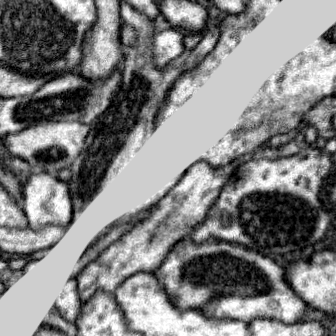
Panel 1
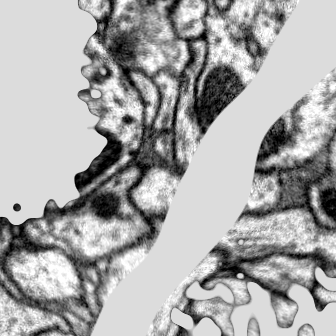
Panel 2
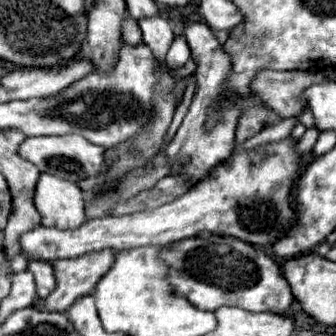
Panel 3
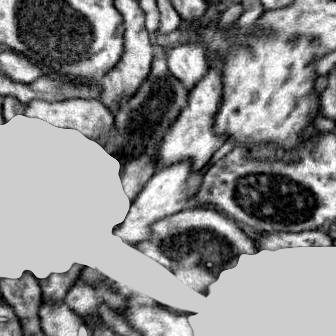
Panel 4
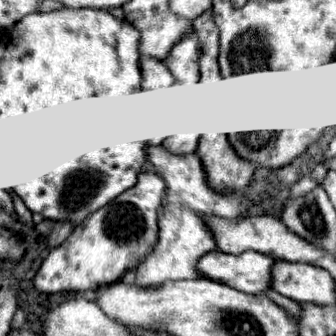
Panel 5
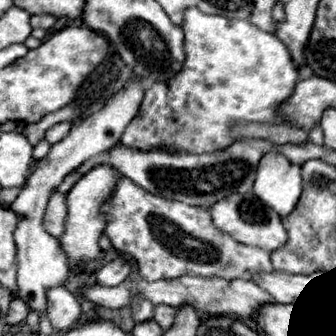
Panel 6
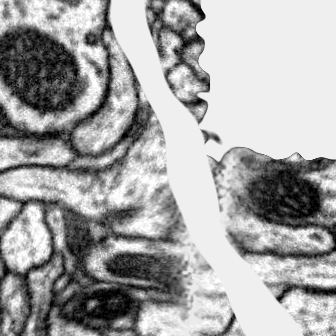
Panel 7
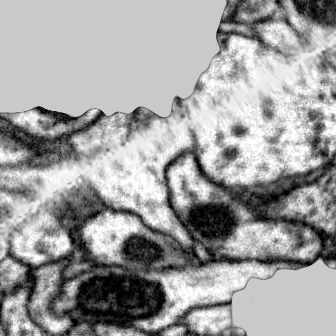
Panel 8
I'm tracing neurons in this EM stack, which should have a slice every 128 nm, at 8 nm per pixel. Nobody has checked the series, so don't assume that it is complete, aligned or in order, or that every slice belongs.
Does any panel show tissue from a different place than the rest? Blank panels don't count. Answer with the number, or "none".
none

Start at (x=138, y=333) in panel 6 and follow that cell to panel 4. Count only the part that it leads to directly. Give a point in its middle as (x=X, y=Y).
(x=170, y=20)

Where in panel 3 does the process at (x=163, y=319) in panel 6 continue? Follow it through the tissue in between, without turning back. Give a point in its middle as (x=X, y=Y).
(x=130, y=31)

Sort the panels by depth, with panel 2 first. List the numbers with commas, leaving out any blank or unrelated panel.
2, 5, 8, 7, 4, 1, 3, 6

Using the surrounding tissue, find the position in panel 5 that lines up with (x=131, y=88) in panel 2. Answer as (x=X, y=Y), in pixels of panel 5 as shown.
(x=132, y=77)

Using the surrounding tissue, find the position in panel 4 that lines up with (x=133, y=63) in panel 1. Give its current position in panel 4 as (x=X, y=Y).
(x=157, y=65)

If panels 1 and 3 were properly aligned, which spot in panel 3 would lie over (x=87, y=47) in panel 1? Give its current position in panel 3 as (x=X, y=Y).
(x=98, y=52)

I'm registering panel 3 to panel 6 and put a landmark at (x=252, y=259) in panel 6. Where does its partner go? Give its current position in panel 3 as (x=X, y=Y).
(x=53, y=123)

